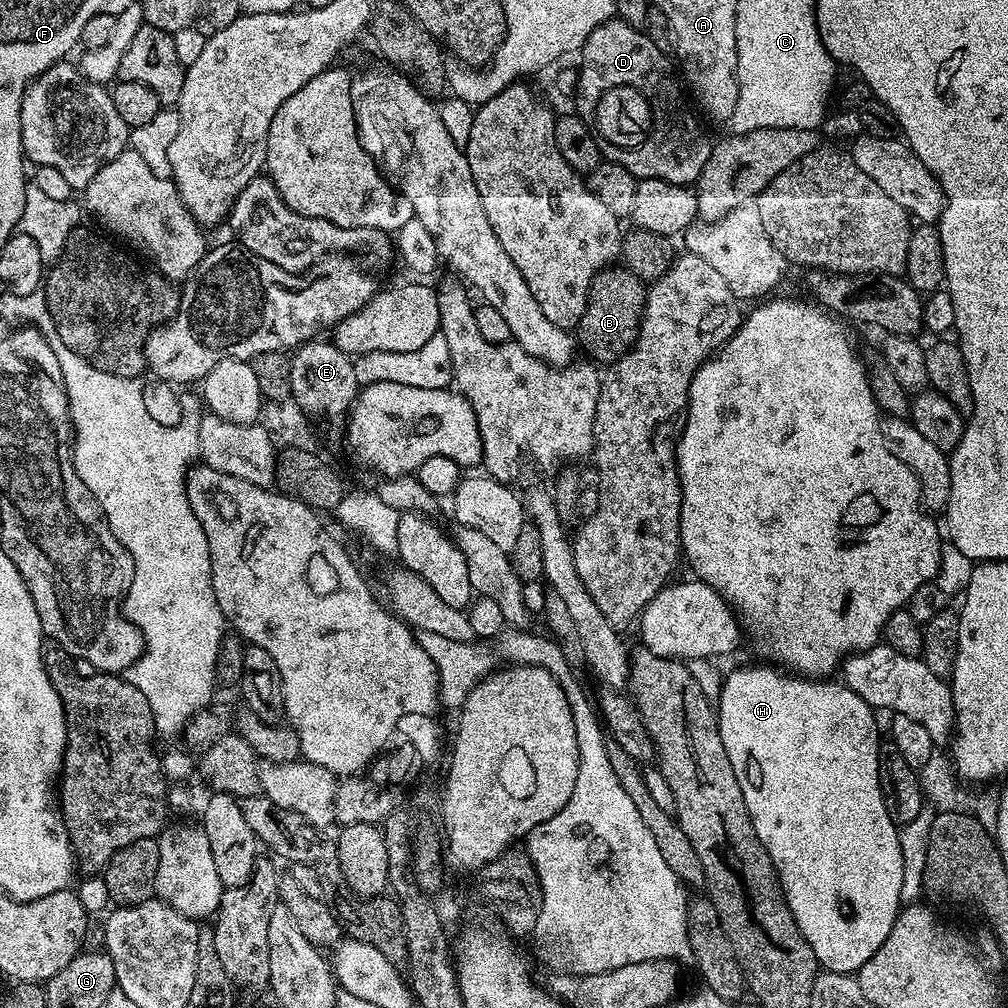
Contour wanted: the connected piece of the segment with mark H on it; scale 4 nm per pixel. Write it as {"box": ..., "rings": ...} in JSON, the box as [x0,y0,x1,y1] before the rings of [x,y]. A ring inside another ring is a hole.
{"box":[718,666,904,974],"rings":[[[776,666],[768,667],[772,668],[740,668],[725,678],[724,689],[720,692],[720,704],[718,700],[722,746],[726,746],[726,758],[730,758],[730,766],[734,766],[734,778],[738,778],[738,786],[742,786],[742,798],[746,802],[746,810],[774,866],[776,877],[780,880],[780,888],[790,906],[790,914],[794,914],[794,922],[798,922],[798,930],[802,930],[802,938],[810,942],[810,950],[814,950],[817,965],[829,972],[855,974],[860,971],[861,966],[870,962],[870,958],[874,958],[878,946],[886,942],[902,907],[900,895],[904,859],[900,845],[900,828],[892,821],[890,814],[886,814],[886,802],[882,798],[882,786],[878,778],[878,754],[882,733],[876,728],[874,709],[842,682],[828,684],[832,682],[789,674]]]}

